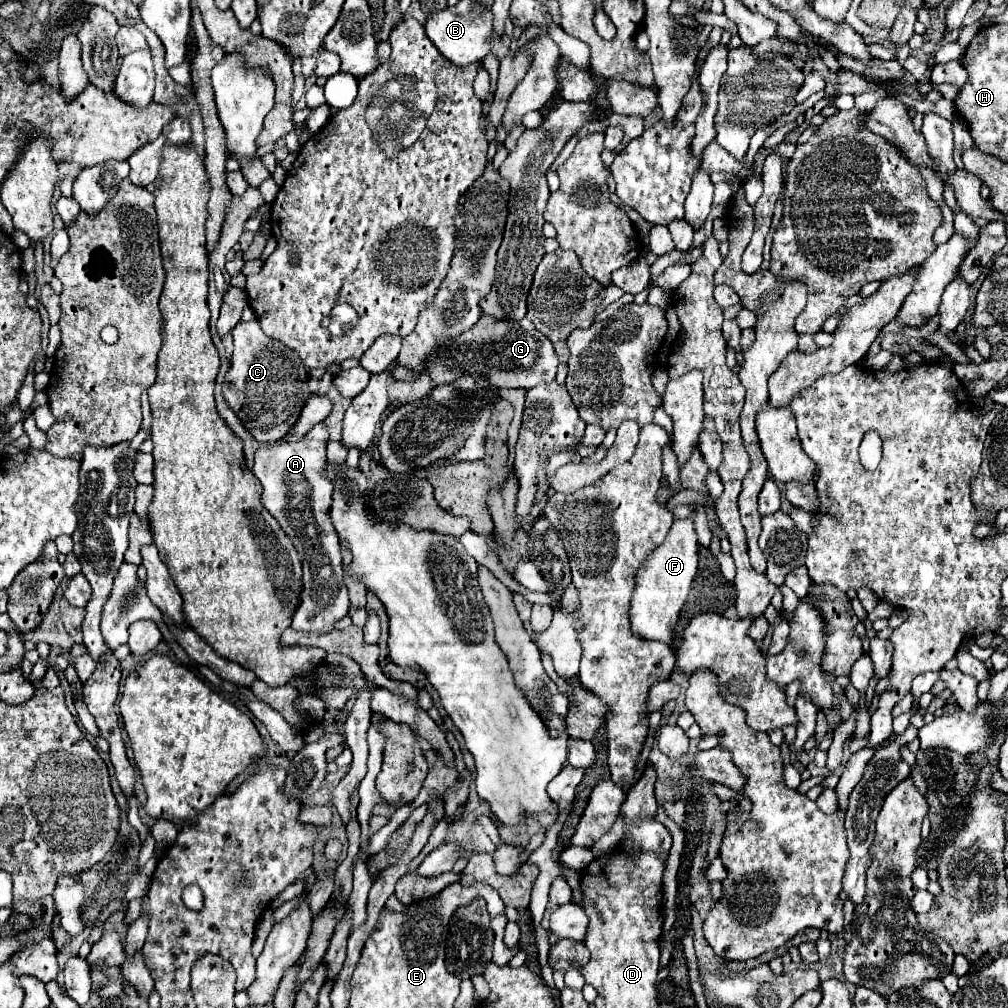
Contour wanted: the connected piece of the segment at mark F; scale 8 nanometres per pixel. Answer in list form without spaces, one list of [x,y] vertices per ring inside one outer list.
[[[689,518],[675,520],[665,542],[647,558],[637,574],[637,586],[631,602],[631,630],[645,640],[659,640],[673,646],[673,634],[679,612],[691,592],[697,574],[697,534]]]

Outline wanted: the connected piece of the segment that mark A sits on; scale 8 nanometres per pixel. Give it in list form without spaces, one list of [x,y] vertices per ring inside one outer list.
[[[317,424],[299,442],[273,442],[263,444],[255,452],[253,474],[263,484],[263,506],[277,518],[285,534],[291,538],[303,562],[303,592],[301,604],[293,616],[293,628],[299,632],[327,634],[333,624],[347,616],[349,596],[343,582],[341,546],[335,528],[329,520],[329,504],[333,484],[321,472],[325,470],[327,428]]]

